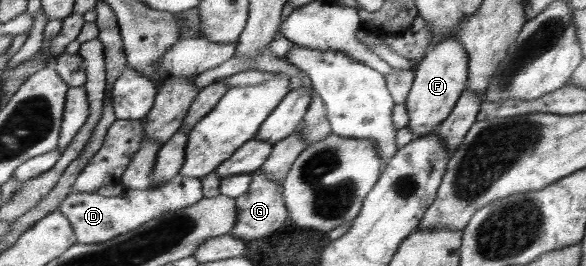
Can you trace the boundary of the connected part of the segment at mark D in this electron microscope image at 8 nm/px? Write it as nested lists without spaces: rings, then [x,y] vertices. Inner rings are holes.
[[[184,176],[177,177],[155,189],[125,189],[114,197],[102,196],[92,192],[71,192],[58,210],[63,212],[77,234],[78,243],[100,244],[117,236],[130,233],[140,226],[161,217],[168,210],[182,210],[200,202],[206,197],[201,179]]]

